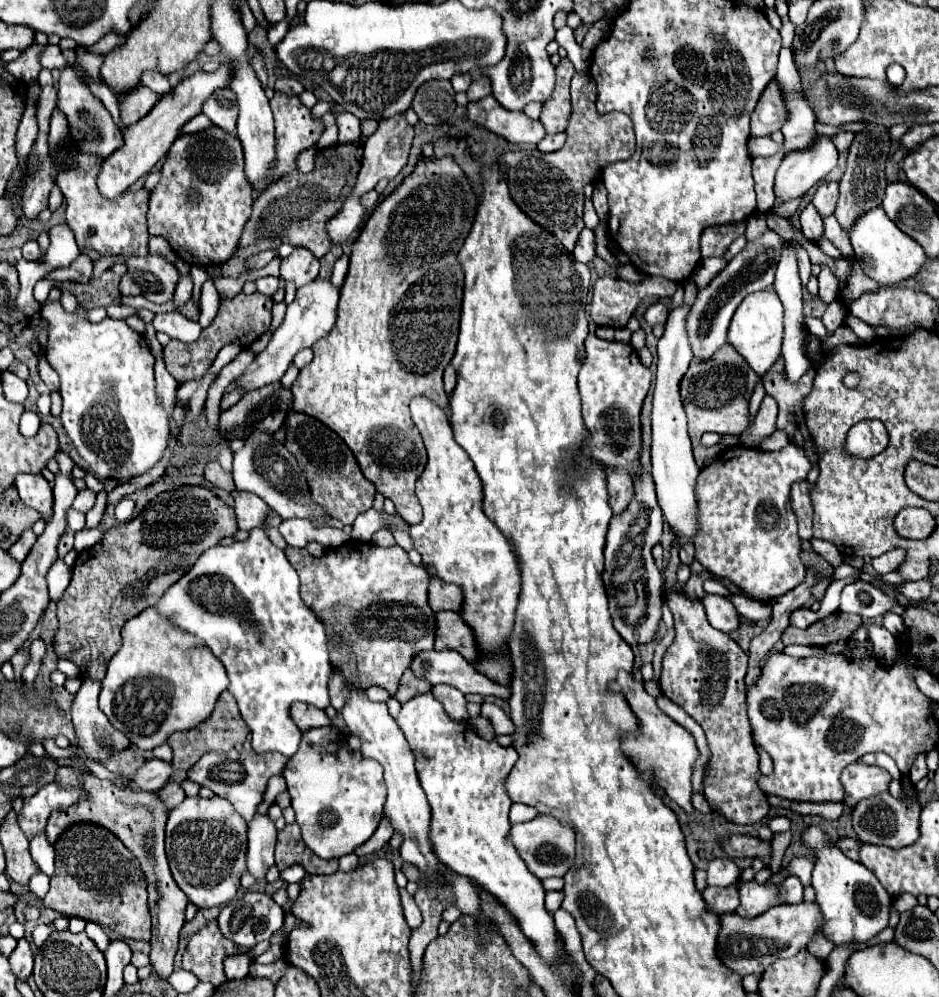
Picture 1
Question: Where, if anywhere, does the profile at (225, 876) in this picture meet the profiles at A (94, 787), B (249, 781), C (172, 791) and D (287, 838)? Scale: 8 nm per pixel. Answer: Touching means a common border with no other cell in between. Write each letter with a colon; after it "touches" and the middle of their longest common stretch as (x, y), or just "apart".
A: touches (168, 862)
B: touches (232, 807)
C: touches (176, 805)
D: apart

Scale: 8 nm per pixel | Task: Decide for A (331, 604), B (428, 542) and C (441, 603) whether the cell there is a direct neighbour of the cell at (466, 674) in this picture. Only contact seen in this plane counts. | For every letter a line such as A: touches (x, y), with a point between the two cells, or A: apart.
A: touches (416, 655)
B: touches (488, 677)
C: apart

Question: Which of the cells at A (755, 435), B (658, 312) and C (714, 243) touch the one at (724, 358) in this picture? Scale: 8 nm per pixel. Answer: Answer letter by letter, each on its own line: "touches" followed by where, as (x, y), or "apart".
A: touches (746, 429)
B: apart
C: apart

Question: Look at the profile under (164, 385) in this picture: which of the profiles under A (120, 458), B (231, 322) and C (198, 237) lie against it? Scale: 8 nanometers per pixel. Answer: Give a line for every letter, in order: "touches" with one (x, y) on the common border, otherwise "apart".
A: touches (156, 389)
B: touches (169, 370)
C: apart

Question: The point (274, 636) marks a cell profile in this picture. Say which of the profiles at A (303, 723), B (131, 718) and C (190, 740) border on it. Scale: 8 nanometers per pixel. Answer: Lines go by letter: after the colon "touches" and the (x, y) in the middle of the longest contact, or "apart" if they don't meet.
A: touches (305, 703)
B: touches (199, 639)
C: touches (238, 709)

